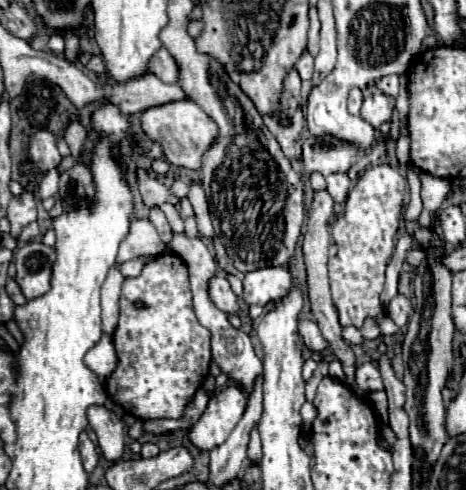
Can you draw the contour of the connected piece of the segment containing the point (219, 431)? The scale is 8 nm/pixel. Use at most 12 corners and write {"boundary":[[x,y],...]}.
{"boundary":[[238,386],[214,392],[188,430],[198,450],[220,446],[240,422],[248,396]]}

